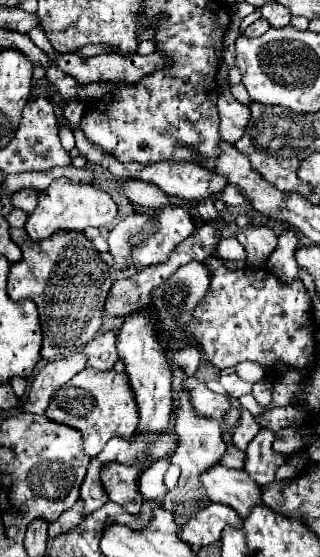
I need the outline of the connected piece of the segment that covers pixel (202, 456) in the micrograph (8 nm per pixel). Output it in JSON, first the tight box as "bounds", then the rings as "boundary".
{"bounds":[163,394,227,526],"boundary":[[[187,394],[179,396],[179,410],[177,410],[177,426],[179,434],[179,446],[171,458],[171,464],[177,464],[181,468],[181,478],[175,490],[167,492],[163,498],[163,508],[175,516],[175,522],[183,526],[189,522],[199,510],[211,504],[211,500],[205,494],[205,488],[201,484],[201,474],[213,466],[219,464],[221,456],[227,450],[227,444],[221,438],[221,426],[219,422],[211,422],[211,418],[197,418],[195,410],[191,410],[191,402],[187,402]]]}

